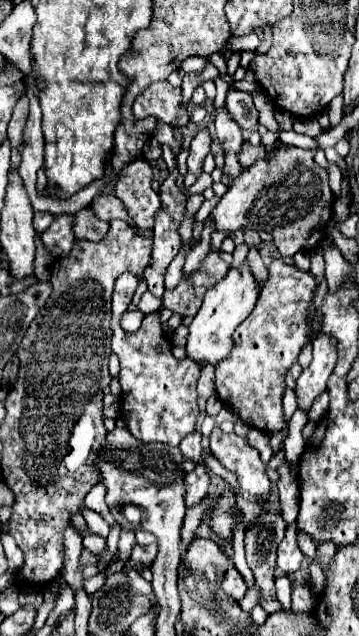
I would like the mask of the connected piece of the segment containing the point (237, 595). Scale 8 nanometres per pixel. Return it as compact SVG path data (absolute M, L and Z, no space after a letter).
M230 569L230 571L224 575L224 591L226 591L232 599L236 599L236 601L240 601L240 599L246 595L248 587L246 587L246 583L244 583L244 577L238 573L238 569Z

